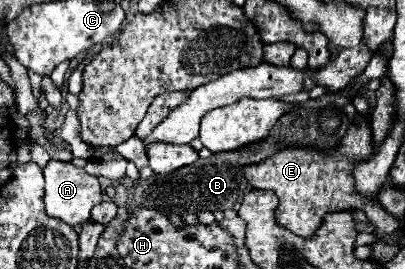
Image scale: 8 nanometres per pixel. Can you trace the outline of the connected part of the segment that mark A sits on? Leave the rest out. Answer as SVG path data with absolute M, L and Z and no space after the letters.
M50 159L48 165L44 167L44 179L46 179L46 193L44 193L42 201L46 205L46 213L72 227L86 223L90 219L92 207L102 203L102 189L100 189L98 179L88 175L84 169L76 167L70 161Z

